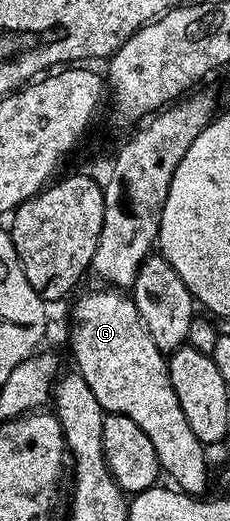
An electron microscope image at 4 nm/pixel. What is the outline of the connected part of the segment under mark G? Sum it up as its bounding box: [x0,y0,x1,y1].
[70,289,210,496]

